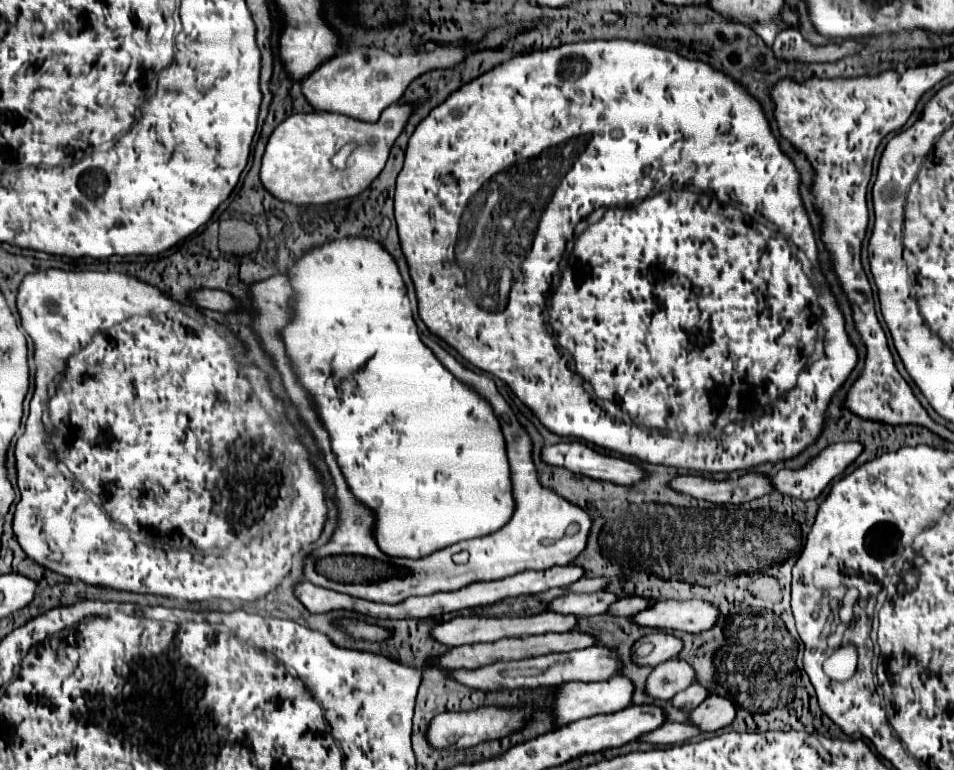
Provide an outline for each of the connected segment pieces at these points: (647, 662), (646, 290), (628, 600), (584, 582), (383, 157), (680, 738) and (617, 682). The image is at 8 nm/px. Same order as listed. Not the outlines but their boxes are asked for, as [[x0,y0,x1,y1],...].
[[634,632,682,666],[394,40,858,474],[610,596,656,616],[570,578,610,592],[260,104,416,204],[640,722,700,744],[554,676,634,724]]

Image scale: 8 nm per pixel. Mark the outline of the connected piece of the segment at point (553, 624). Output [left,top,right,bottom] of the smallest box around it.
[432,612,578,646]

